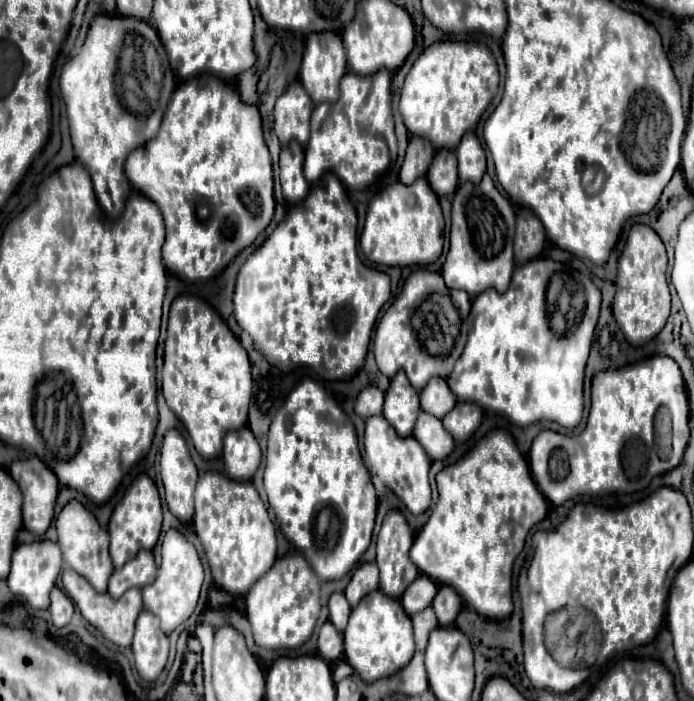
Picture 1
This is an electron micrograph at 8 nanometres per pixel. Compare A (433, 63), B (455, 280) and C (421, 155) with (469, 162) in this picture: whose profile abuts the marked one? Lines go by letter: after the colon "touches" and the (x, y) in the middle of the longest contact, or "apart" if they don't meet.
A: touches (462, 137)
B: touches (473, 182)
C: apart

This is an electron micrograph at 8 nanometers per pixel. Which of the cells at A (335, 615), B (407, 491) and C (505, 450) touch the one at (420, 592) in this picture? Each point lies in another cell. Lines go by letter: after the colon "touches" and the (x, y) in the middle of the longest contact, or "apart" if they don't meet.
A: apart
B: apart
C: touches (430, 578)

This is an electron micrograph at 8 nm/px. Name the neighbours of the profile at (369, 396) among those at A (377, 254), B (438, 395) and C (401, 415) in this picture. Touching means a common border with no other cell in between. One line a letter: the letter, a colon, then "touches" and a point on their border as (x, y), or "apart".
A: apart
B: apart
C: touches (383, 402)

